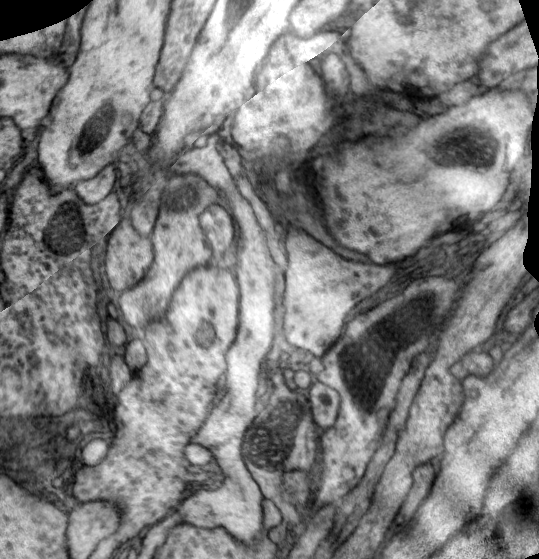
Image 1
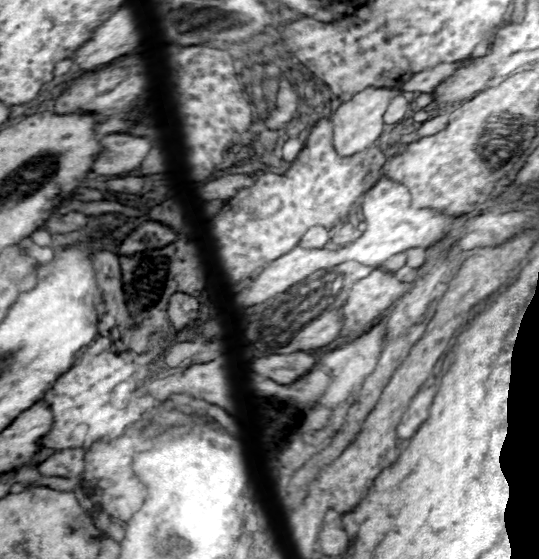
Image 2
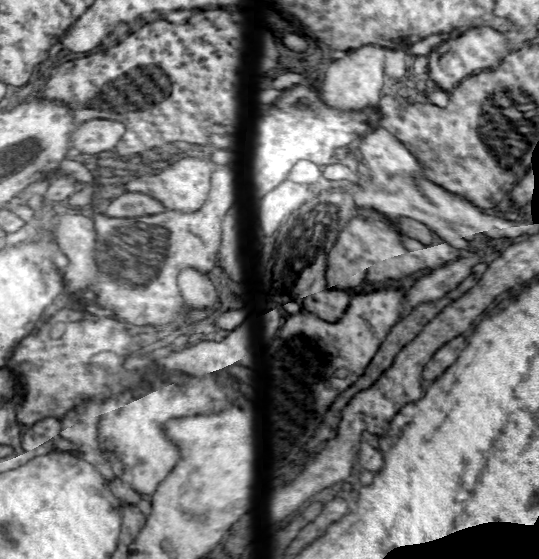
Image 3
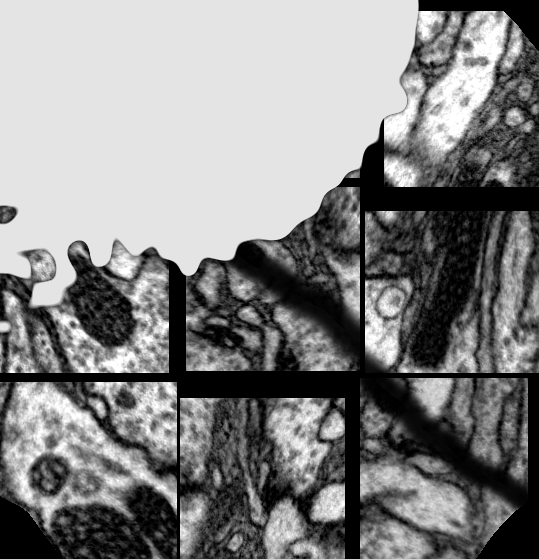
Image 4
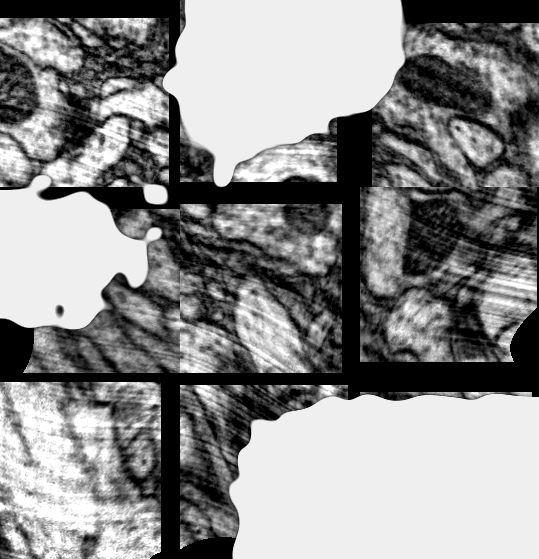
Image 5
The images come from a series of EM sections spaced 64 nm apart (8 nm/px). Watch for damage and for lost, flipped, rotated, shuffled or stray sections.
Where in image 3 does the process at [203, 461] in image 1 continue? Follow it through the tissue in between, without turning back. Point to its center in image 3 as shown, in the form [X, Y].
[306, 172]

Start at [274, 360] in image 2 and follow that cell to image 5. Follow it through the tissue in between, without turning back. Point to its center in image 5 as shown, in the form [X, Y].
[187, 307]

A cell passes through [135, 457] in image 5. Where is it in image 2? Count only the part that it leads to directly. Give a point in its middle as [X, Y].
[335, 542]

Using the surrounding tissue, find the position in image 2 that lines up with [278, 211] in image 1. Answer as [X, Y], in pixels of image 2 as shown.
[171, 373]

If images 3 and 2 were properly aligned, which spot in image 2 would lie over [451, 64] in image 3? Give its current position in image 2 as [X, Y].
[451, 93]

